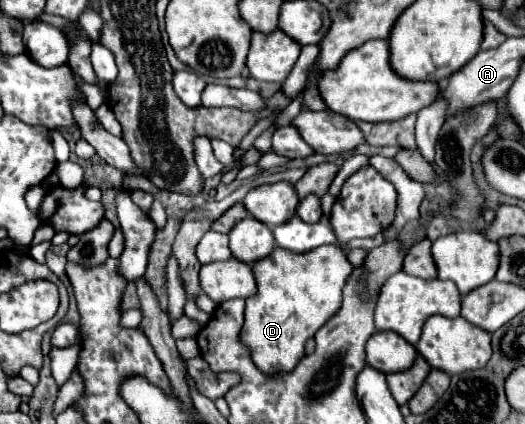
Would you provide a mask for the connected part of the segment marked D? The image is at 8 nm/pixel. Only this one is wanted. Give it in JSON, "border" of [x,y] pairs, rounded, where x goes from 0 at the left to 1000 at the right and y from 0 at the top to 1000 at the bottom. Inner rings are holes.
{"border":[[[610,580],[583,599],[556,599],[541,594],[537,585],[522,585],[514,604],[503,613],[491,613],[480,632],[491,689],[476,703],[469,703],[469,736],[465,736],[465,769],[457,783],[457,811],[465,811],[476,825],[480,854],[495,877],[507,887],[526,887],[537,877],[556,877],[571,844],[579,840],[579,811],[587,797],[594,797],[648,726],[651,717],[651,679],[663,665],[663,651],[670,646],[674,627],[663,618],[659,599],[644,580]]]}

